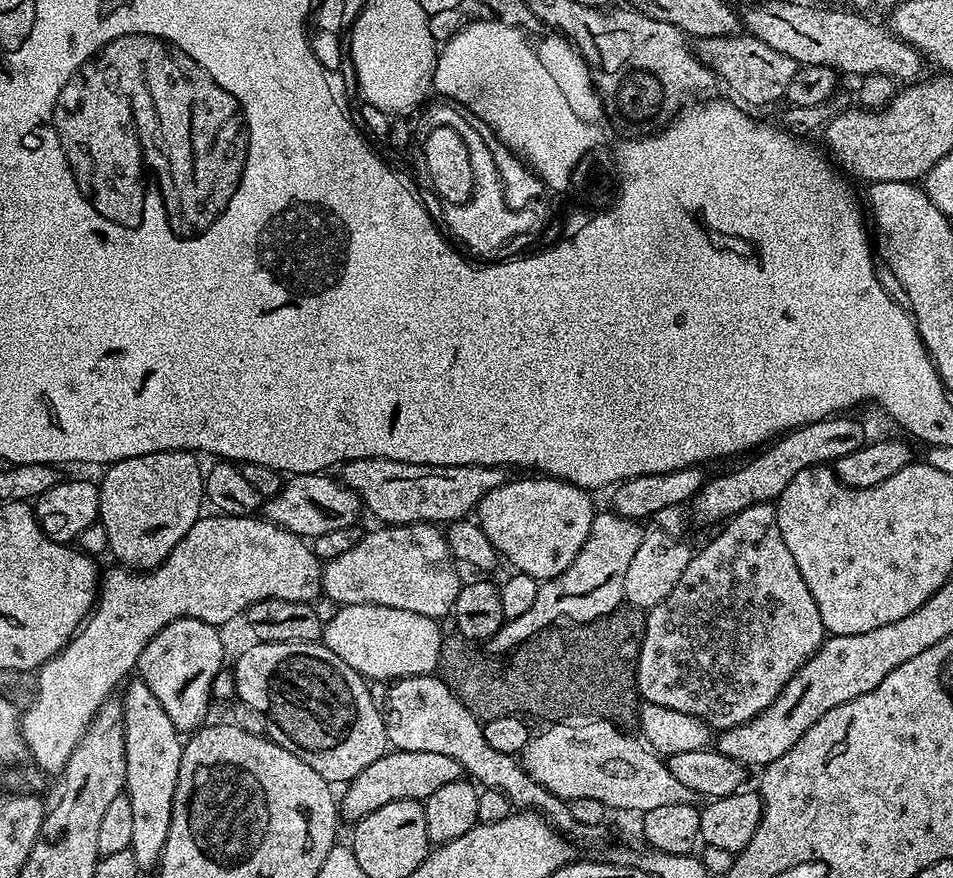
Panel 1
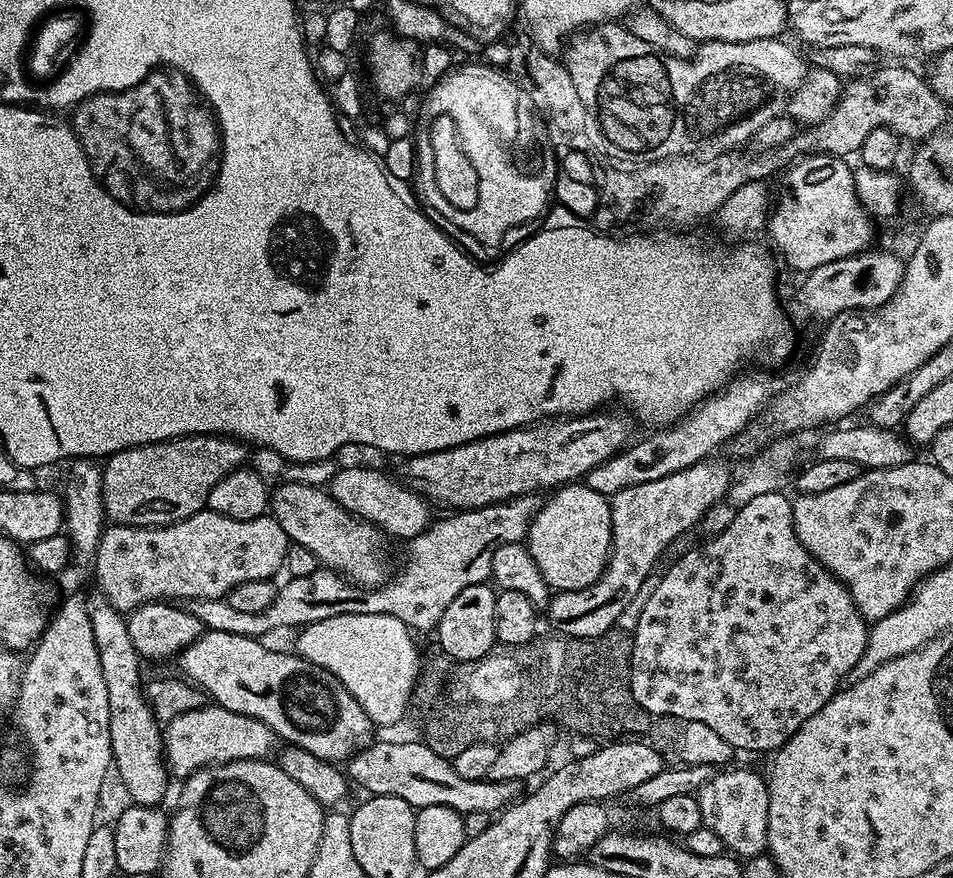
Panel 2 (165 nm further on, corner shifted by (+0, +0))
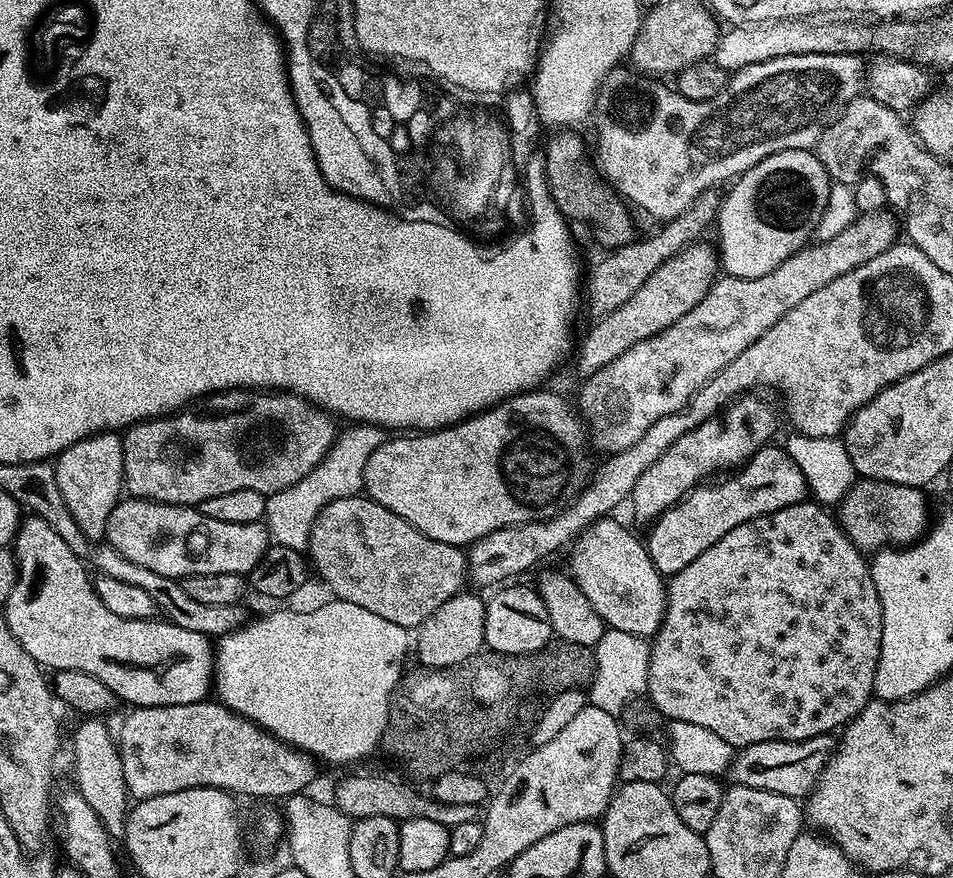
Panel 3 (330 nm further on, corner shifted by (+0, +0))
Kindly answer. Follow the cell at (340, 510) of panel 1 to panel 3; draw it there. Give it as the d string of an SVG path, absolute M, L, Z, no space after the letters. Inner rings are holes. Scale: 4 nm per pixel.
M533 390L521 392L519 396L509 396L492 408L469 415L468 419L460 421L459 424L451 424L448 428L438 428L423 434L396 434L393 435L396 436L393 440L392 437L385 439L366 462L363 491L368 499L378 502L378 506L386 506L386 510L398 514L398 518L422 530L426 538L434 538L438 542L457 546L471 546L474 541L481 540L486 534L494 534L494 530L502 530L506 526L529 524L535 520L549 520L554 513L576 499L578 493L588 483L594 471L594 464L588 461L590 436L579 411L573 405L571 408L558 393L540 391Z

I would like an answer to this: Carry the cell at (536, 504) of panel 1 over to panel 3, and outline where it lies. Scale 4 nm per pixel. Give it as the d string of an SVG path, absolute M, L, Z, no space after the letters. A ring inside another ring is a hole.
M601 518L576 537L571 545L572 568L570 575L575 580L578 590L586 594L590 606L600 615L608 628L626 630L626 634L651 638L655 636L664 617L664 597L666 595L666 580L654 566L645 541L640 540L628 528L623 528L616 518Z

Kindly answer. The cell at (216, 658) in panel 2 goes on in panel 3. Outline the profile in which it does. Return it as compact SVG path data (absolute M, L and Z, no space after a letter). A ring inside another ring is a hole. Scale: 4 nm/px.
M28 514L21 519L20 530L17 532L14 541L14 553L16 581L13 590L10 591L8 600L2 605L2 611L4 611L2 612L2 619L10 626L10 634L14 634L14 638L18 638L22 650L26 650L26 654L30 654L30 658L34 658L34 662L38 662L41 668L51 670L53 673L62 670L82 670L82 674L90 674L94 678L106 682L106 686L110 686L110 690L115 694L117 701L124 703L125 700L128 706L137 708L182 706L183 704L193 704L199 700L209 699L214 688L214 644L209 637L194 634L194 630L182 630L182 626L172 624L163 618L153 618L151 620L118 618L118 614L106 610L106 606L102 606L102 598L98 598L96 593L93 577L91 575L88 577L89 569L86 567L85 561L77 558L74 550L70 550L70 546L66 546L66 541L52 529L50 522L46 522L40 516Z

